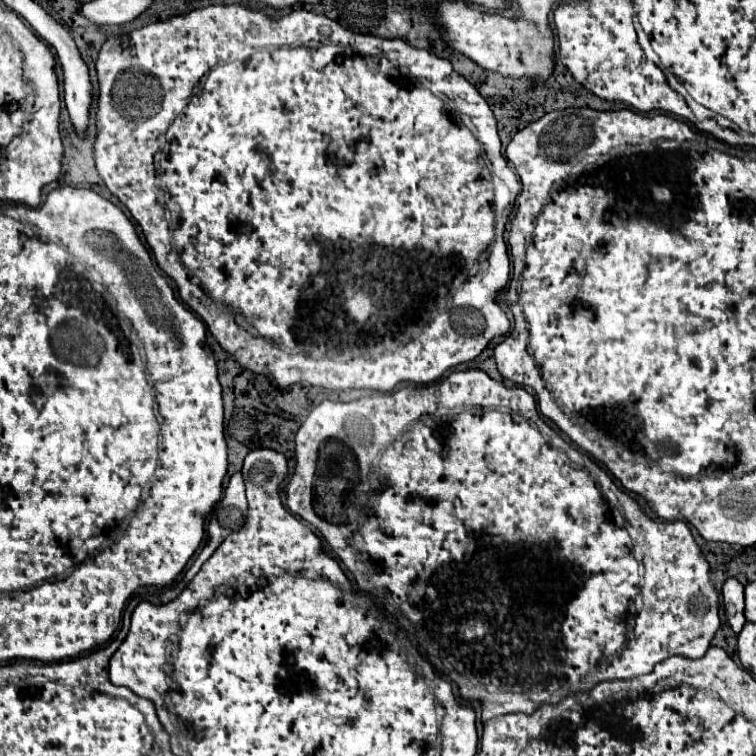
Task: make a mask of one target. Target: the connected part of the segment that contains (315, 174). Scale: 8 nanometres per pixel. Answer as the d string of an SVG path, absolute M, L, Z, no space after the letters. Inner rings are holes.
M211 4L207 8L193 10L185 16L173 16L171 20L165 22L153 22L141 30L133 30L129 36L125 34L119 38L107 38L107 42L103 44L97 56L97 78L99 78L99 100L97 100L97 116L95 116L97 136L93 144L97 172L103 178L105 186L111 190L111 194L115 194L121 200L121 204L131 212L131 216L141 226L145 240L157 258L159 268L169 278L175 280L181 300L195 314L201 316L201 320L207 324L209 332L215 336L219 346L229 356L233 356L243 370L255 376L271 378L277 384L277 388L289 388L291 384L307 382L311 386L321 386L325 390L335 390L335 392L345 392L345 390L389 392L399 382L415 382L415 384L435 382L449 368L475 360L493 338L509 332L511 324L505 312L501 310L497 296L505 290L510 280L510 258L503 234L522 185L520 180L517 180L517 174L507 166L501 154L497 120L489 104L473 84L469 84L463 76L459 76L451 68L447 60L437 58L429 50L417 50L405 44L403 40L381 40L375 36L351 32L335 20L305 10L293 10L289 16L276 19L269 17L263 10L251 12L241 4L231 4L231 6ZM373 40L377 40L379 50L383 52L393 50L393 54L379 54L375 50L367 52L367 42ZM157 190L159 190L159 198L163 198L163 206L159 206L157 202L157 194L155 194ZM415 242L423 242L423 254L439 254L439 262L431 262L431 266L439 266L439 274L435 274L435 286L427 282L427 294L425 294L425 266L415 260Z

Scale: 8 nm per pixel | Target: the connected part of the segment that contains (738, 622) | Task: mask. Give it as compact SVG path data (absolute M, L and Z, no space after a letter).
M727 578L721 590L723 596L723 604L725 604L725 616L733 628L735 634L739 634L739 630L745 624L745 616L743 616L743 584L737 578Z

